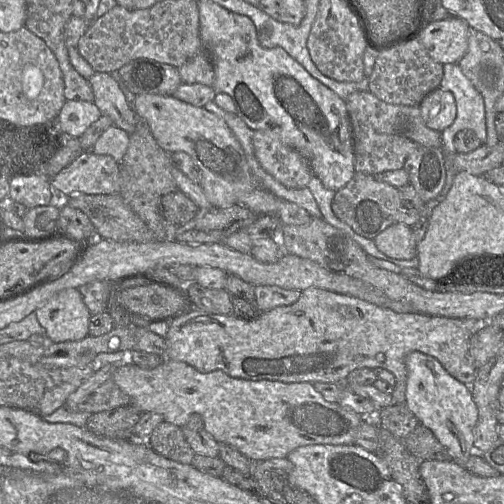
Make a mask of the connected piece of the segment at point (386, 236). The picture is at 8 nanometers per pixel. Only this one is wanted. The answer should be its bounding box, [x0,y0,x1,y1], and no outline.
[374,223,417,260]

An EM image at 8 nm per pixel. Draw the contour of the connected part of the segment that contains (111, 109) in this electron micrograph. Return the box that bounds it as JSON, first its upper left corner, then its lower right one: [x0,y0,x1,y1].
[88,72,140,134]

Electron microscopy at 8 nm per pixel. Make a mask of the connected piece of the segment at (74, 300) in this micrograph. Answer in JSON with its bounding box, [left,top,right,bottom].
[36,288,91,342]

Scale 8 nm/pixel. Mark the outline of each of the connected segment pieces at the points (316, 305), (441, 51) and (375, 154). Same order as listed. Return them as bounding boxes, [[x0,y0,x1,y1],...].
[[165,287,487,405],[419,17,469,64],[346,91,442,175]]

